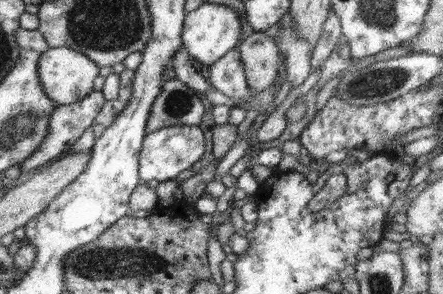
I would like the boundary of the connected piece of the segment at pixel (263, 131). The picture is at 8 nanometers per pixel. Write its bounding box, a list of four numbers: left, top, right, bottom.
[257,68,322,143]

